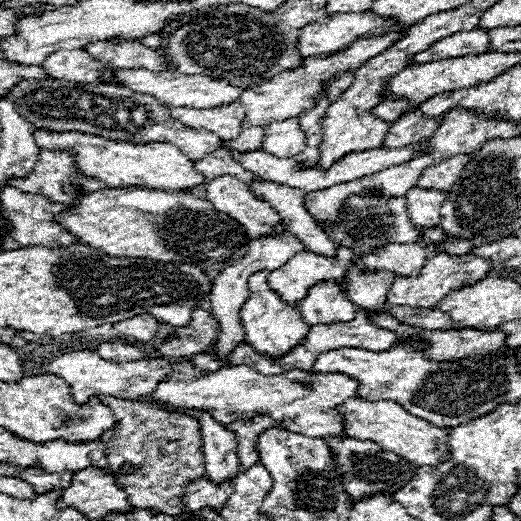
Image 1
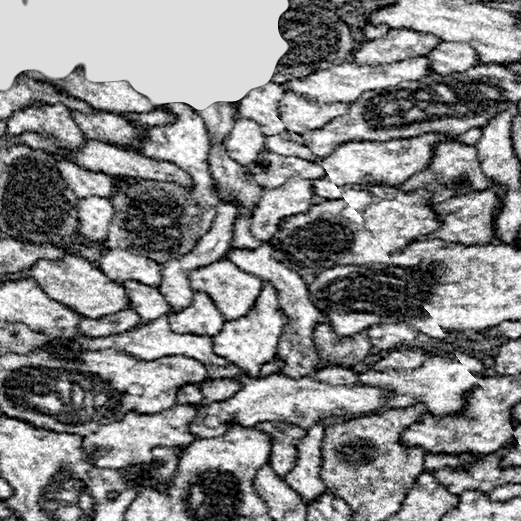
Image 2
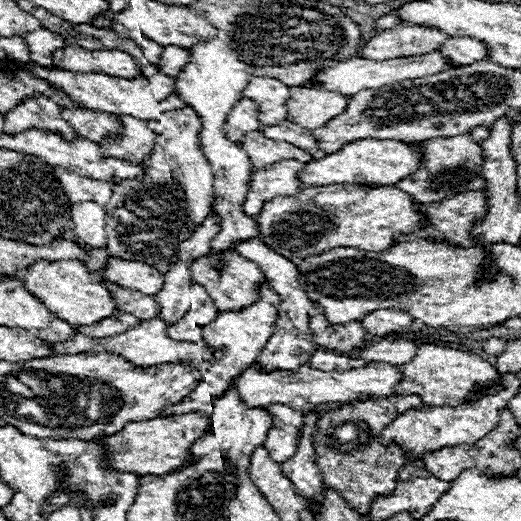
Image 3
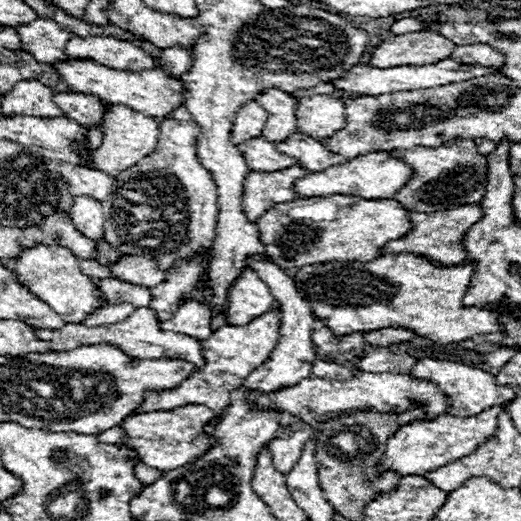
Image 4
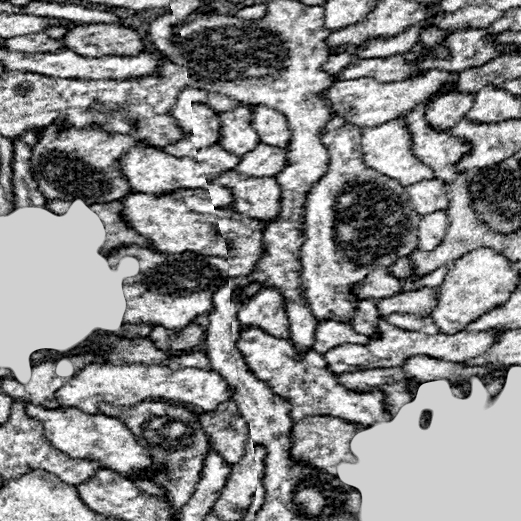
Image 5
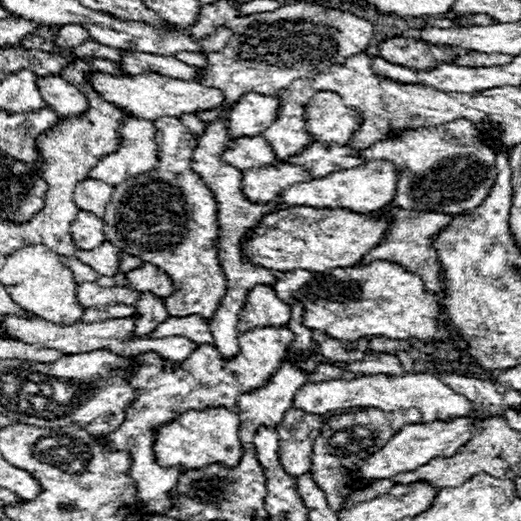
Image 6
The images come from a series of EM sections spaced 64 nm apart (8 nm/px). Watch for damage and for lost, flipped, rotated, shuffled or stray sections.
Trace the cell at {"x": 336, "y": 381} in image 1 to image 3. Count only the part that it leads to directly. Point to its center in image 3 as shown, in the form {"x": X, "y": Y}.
{"x": 304, "y": 390}

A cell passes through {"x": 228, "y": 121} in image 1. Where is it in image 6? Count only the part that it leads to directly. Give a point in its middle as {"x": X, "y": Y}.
{"x": 331, "y": 120}

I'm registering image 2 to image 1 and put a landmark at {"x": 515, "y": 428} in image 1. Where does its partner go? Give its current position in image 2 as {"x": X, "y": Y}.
{"x": 9, "y": 434}

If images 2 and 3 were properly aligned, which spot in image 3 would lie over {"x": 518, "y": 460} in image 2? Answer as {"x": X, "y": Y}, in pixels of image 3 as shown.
{"x": 512, "y": 445}

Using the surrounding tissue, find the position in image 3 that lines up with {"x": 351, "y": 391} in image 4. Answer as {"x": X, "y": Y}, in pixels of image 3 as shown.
{"x": 349, "y": 382}

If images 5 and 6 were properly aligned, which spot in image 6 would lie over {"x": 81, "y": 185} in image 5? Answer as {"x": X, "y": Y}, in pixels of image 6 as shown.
{"x": 447, "y": 191}

